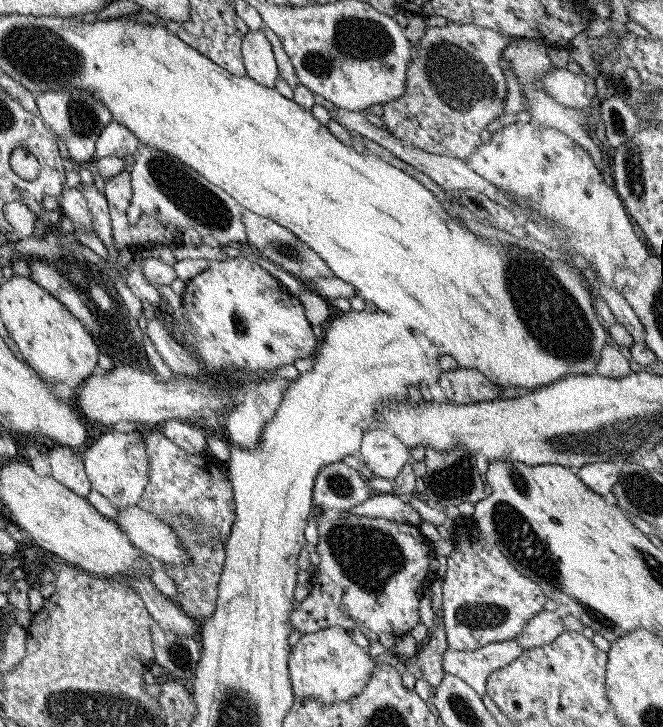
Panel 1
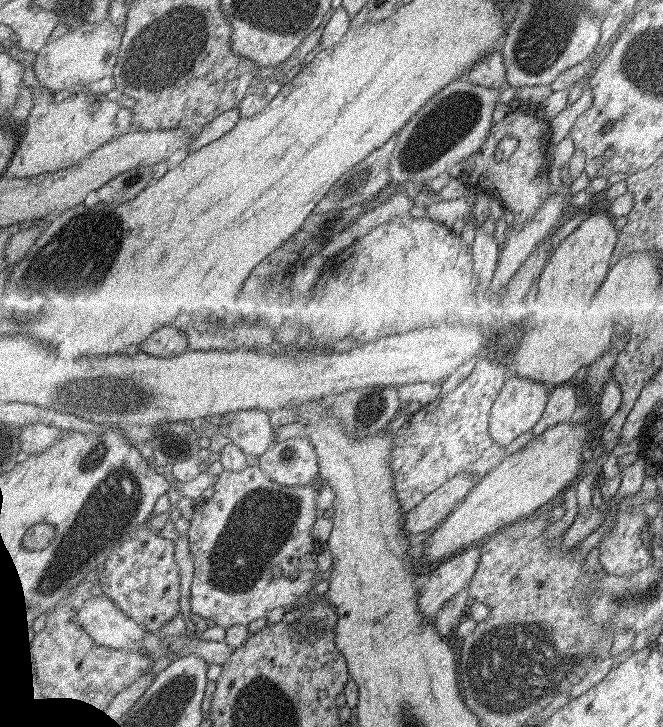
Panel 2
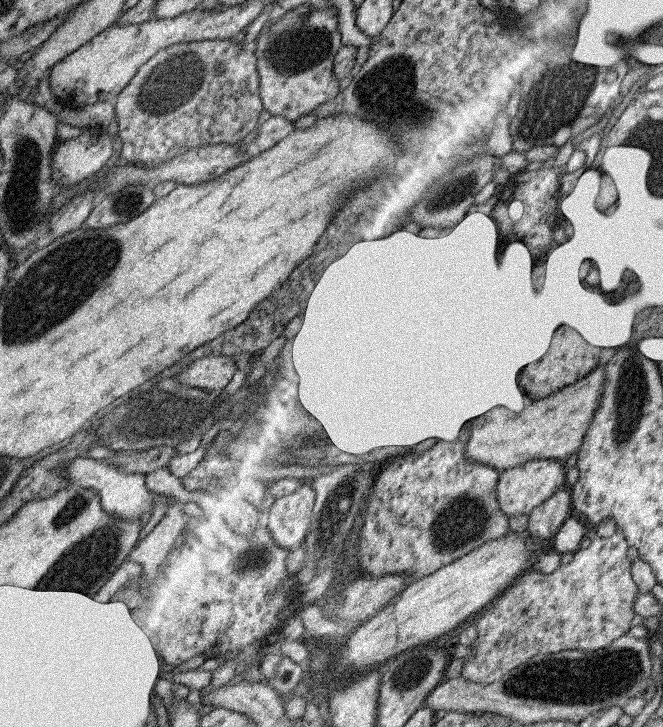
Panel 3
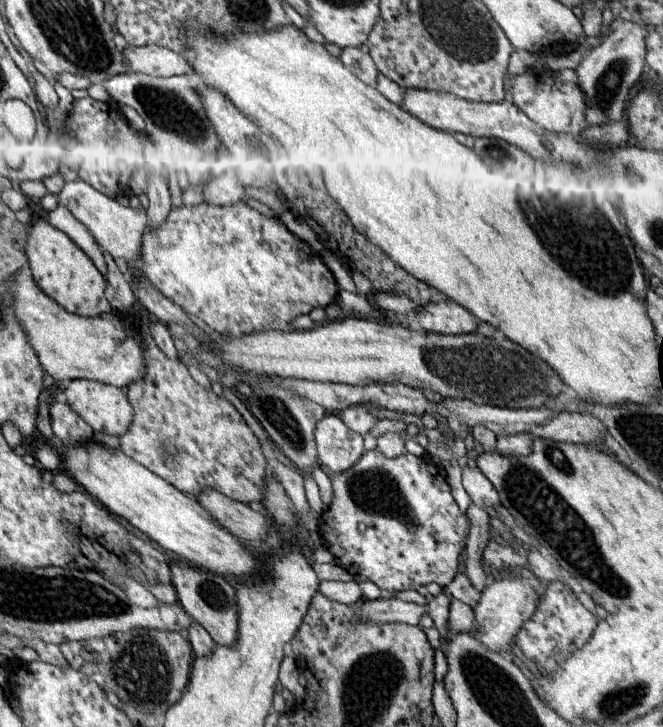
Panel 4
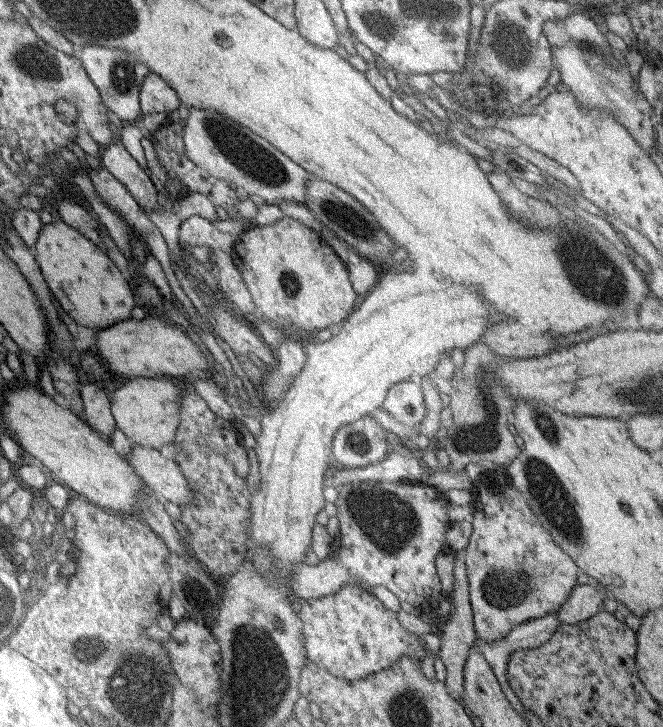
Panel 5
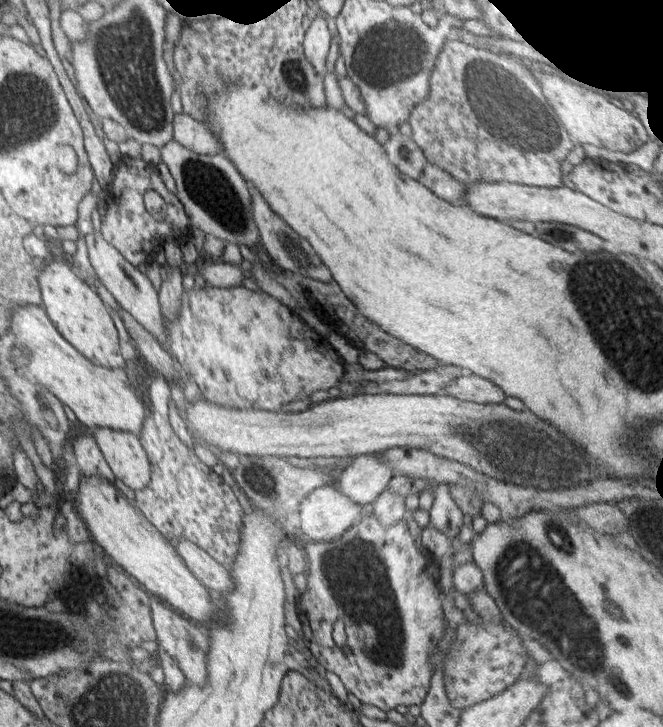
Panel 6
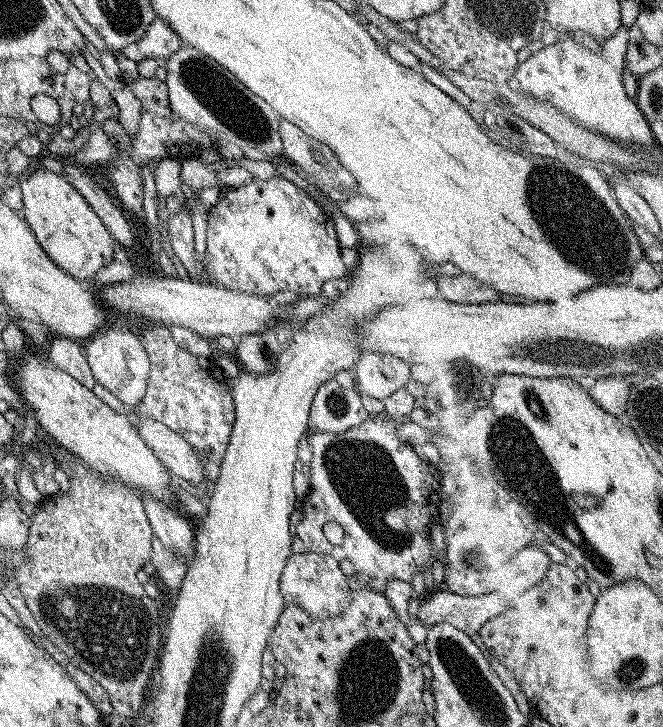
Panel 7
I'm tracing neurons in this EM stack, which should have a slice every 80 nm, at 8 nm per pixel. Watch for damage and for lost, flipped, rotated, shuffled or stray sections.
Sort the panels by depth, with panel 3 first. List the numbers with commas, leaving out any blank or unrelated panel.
3, 4, 6, 2, 7, 1, 5

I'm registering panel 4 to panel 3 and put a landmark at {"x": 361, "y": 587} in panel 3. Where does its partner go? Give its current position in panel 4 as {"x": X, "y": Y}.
{"x": 267, "y": 516}

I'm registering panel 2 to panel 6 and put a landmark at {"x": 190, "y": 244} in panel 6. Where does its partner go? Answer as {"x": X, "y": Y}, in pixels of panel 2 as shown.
{"x": 468, "y": 180}

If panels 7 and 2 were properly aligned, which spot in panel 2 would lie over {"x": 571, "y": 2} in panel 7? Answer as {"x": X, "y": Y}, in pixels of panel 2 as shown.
{"x": 88, "y": 52}

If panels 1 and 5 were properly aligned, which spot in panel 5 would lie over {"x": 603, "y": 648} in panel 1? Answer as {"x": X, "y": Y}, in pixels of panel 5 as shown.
{"x": 631, "y": 631}

